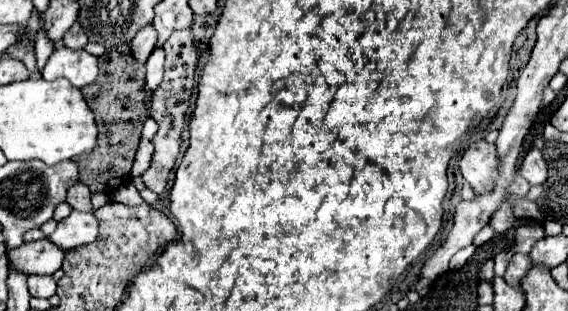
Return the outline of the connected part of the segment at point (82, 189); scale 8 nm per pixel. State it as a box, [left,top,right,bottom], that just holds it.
[66,184,92,210]

